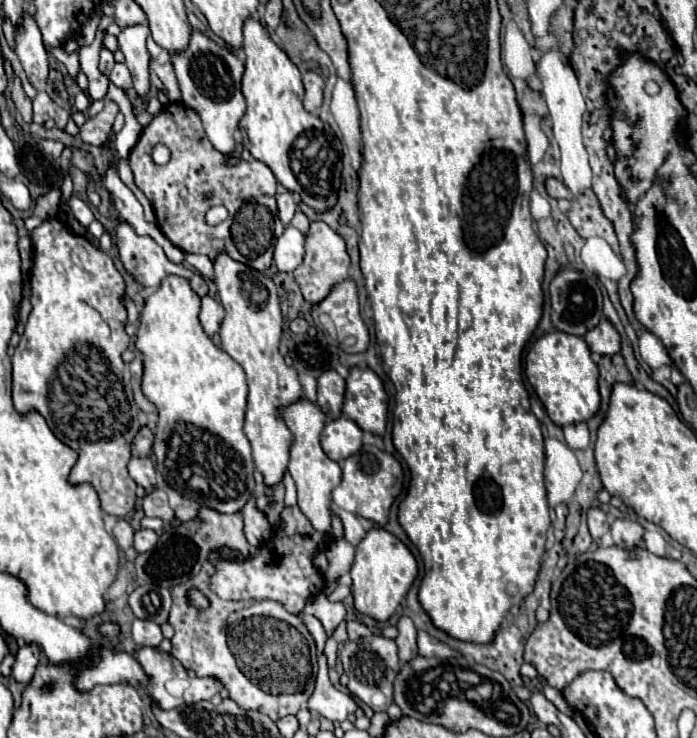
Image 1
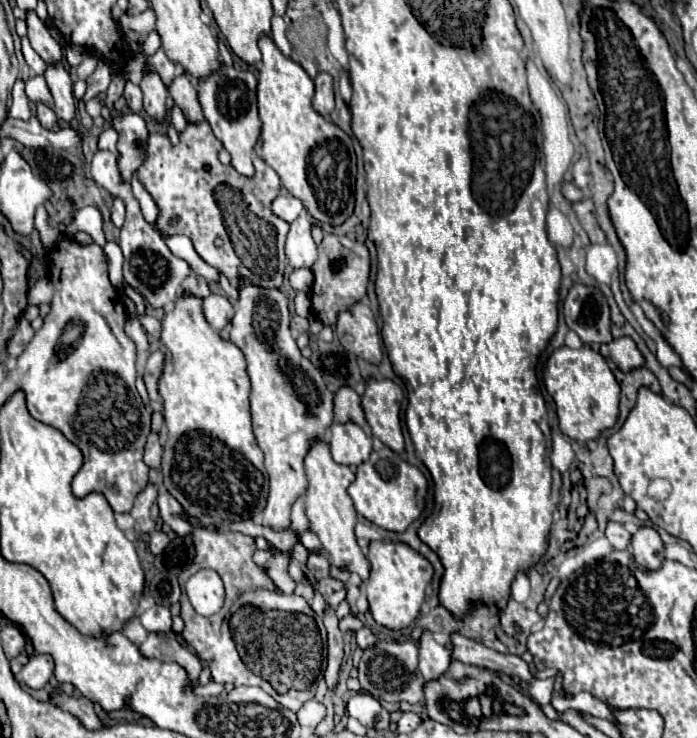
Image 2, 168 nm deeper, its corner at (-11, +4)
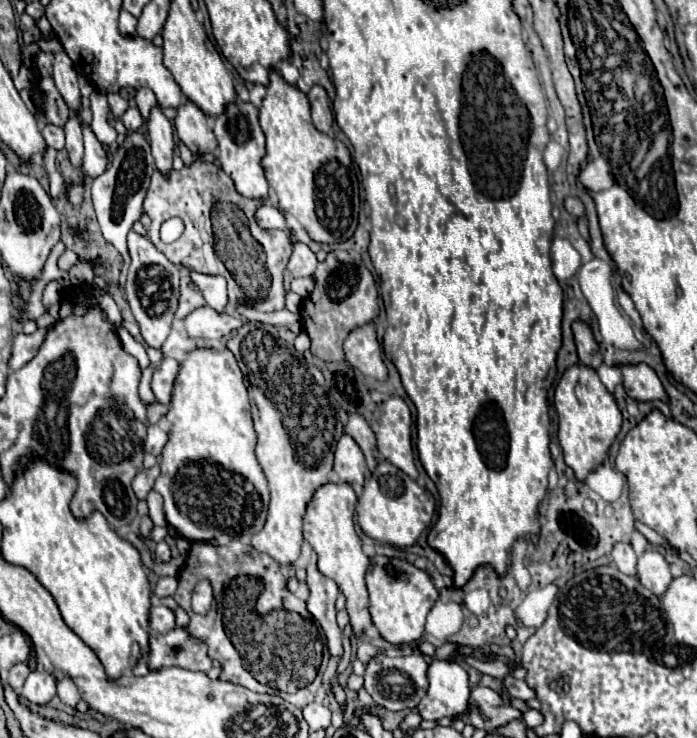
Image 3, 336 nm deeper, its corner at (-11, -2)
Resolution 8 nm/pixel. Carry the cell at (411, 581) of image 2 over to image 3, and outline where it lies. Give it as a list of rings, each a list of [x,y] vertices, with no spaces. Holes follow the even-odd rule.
[[[374,556],[366,572],[366,588],[370,594],[372,622],[384,640],[390,644],[410,644],[422,638],[426,616],[438,600],[438,590],[428,572],[400,558]]]

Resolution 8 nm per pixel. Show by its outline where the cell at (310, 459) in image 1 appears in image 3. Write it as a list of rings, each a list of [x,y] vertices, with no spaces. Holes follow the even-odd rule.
[[[326,484],[322,488],[316,490],[316,496],[312,500],[312,504],[308,506],[308,512],[304,516],[304,540],[312,546],[312,550],[316,552],[318,556],[318,570],[324,574],[324,576],[330,576],[336,584],[338,584],[338,590],[346,596],[346,612],[350,616],[350,626],[352,626],[352,632],[354,636],[360,640],[366,632],[366,628],[372,624],[370,620],[370,614],[368,614],[368,590],[366,590],[366,584],[364,584],[364,574],[368,570],[368,556],[362,552],[362,542],[354,530],[354,510],[356,510],[356,494],[352,490],[352,486],[348,484]]]

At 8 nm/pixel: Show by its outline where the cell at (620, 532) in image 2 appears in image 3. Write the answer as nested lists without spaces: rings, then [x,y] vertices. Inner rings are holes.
[[[616,544],[616,548],[612,550],[612,560],[620,572],[624,572],[628,576],[636,576],[638,558],[630,544]]]

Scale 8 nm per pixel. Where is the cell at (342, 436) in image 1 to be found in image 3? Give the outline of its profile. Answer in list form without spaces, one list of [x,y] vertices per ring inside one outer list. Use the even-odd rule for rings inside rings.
[[[344,434],[336,446],[334,454],[334,472],[338,474],[340,482],[346,484],[364,484],[366,474],[366,460],[360,452],[360,446],[352,440],[352,436]]]

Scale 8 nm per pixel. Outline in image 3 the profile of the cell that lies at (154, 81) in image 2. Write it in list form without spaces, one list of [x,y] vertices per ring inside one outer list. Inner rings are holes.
[[[158,106],[152,108],[152,114],[146,124],[148,124],[148,136],[150,136],[150,144],[152,144],[156,170],[164,178],[168,178],[172,172],[172,156],[174,156],[174,146],[176,146],[172,124]]]

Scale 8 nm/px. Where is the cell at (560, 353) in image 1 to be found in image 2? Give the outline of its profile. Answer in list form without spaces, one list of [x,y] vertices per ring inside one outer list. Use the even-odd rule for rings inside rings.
[[[586,344],[578,350],[560,346],[552,352],[548,362],[544,364],[542,374],[544,374],[546,390],[556,402],[560,430],[566,436],[584,444],[588,440],[598,438],[598,434],[604,428],[610,428],[616,424],[620,386],[600,352],[592,350]]]

